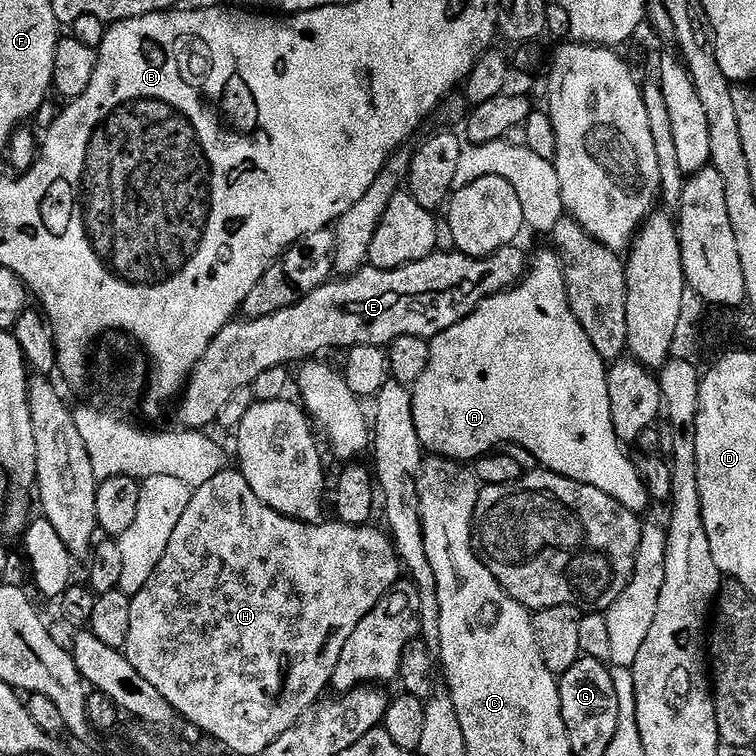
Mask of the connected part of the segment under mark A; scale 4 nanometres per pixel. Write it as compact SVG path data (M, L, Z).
M551 247L544 248L536 257L531 257L530 267L520 277L519 281L504 292L499 292L493 296L487 296L474 311L466 318L462 318L454 326L450 326L445 332L438 333L430 340L430 362L418 378L416 384L411 385L412 405L414 406L414 426L418 426L418 438L420 444L433 456L444 456L448 460L459 460L461 462L475 462L481 456L495 453L499 444L517 444L520 448L525 448L534 459L537 460L541 469L557 472L560 476L570 478L579 484L594 486L594 490L602 490L602 494L610 494L626 510L637 514L644 514L650 505L648 495L648 485L637 472L635 463L630 459L620 440L616 437L614 422L610 418L610 390L608 389L608 368L606 362L594 350L594 342L586 338L586 330L574 318L574 310L570 310L568 301L568 283L564 277L564 262L560 258L559 252Z

